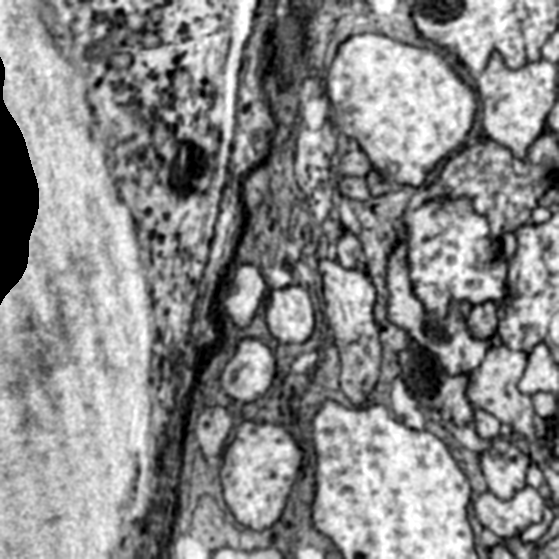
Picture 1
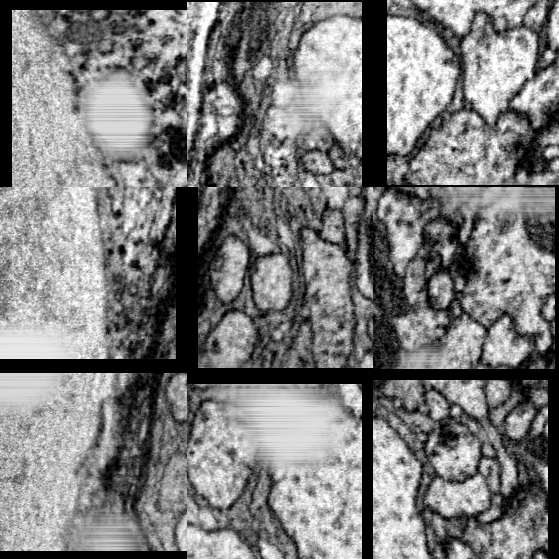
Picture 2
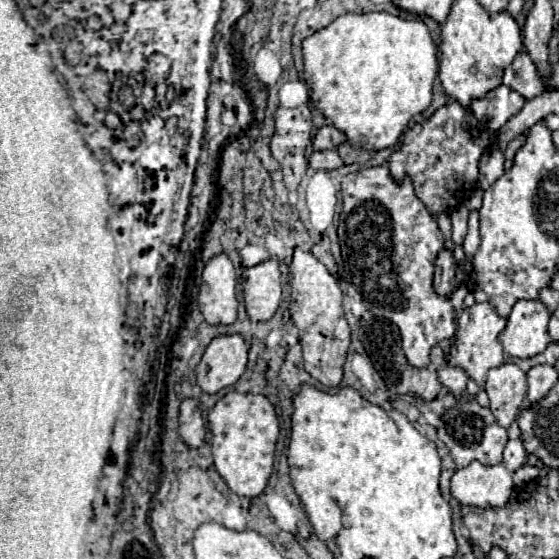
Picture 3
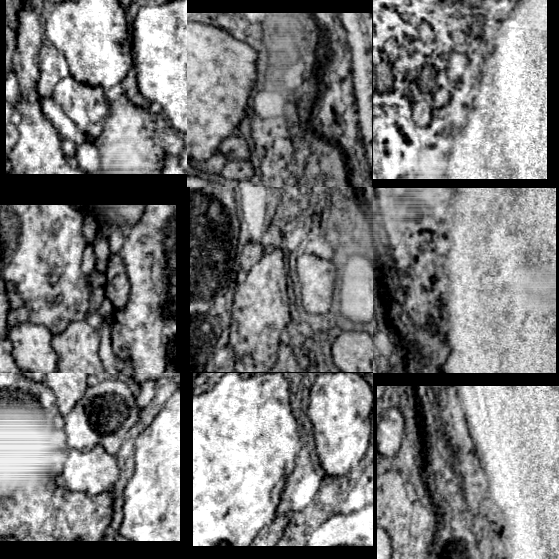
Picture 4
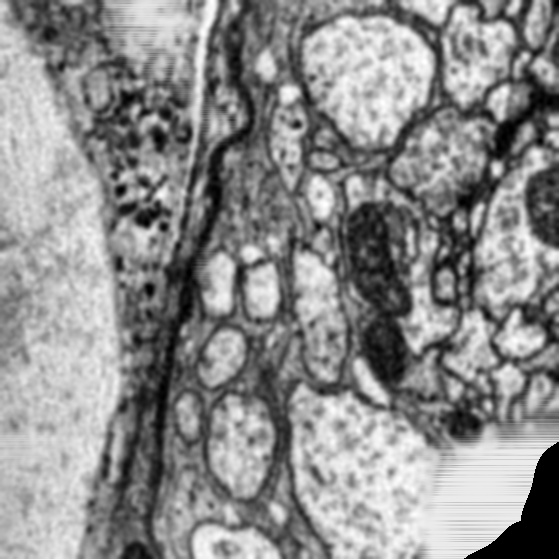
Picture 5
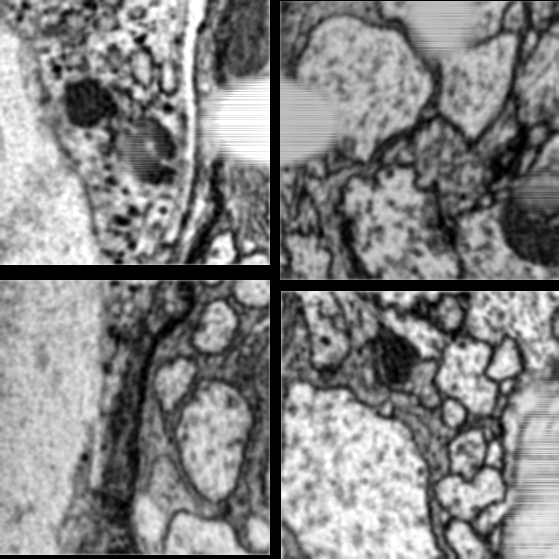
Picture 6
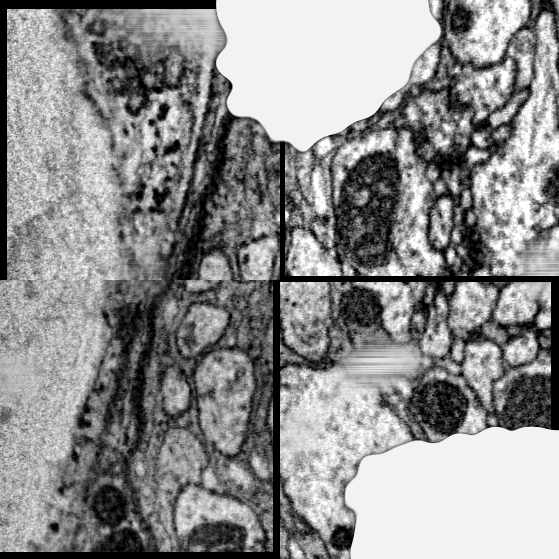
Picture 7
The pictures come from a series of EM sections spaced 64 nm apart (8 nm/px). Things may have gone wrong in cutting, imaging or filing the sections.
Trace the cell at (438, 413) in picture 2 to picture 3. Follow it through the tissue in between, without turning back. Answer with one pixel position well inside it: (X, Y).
(454, 379)

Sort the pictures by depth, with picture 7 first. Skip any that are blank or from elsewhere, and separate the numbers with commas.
7, 4, 3, 5, 2, 1, 6

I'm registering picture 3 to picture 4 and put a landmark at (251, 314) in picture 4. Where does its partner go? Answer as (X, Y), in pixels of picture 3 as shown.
(327, 319)

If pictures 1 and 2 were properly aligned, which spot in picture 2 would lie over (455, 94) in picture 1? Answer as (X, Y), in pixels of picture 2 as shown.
(436, 65)

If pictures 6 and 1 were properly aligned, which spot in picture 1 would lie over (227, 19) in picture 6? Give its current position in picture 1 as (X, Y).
(270, 37)

